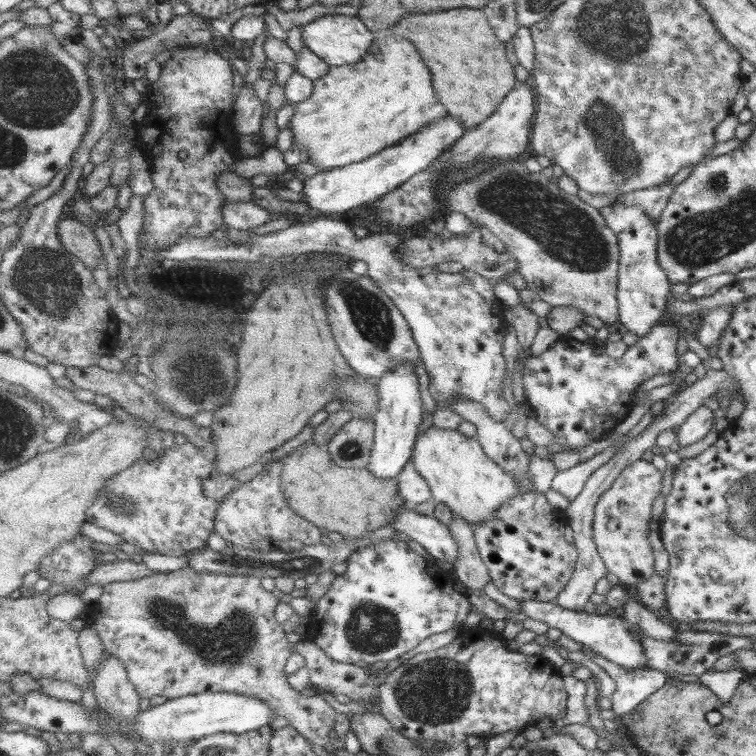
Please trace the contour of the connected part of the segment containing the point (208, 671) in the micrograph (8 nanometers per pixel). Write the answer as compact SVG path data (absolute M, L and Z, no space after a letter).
M193 567L183 568L181 570L174 570L168 573L155 573L145 578L138 578L137 580L127 580L125 582L112 582L103 586L102 595L98 599L100 616L95 619L92 625L97 629L102 643L106 648L106 652L110 652L116 656L125 665L129 680L135 685L135 689L139 692L142 698L153 698L153 696L163 696L168 700L174 700L190 695L197 695L203 693L229 693L229 694L243 694L243 696L251 696L251 698L259 698L263 700L276 716L284 717L293 726L301 736L307 741L324 747L326 744L332 743L335 718L337 712L325 698L319 695L309 697L304 692L297 692L295 688L291 688L291 684L287 682L287 673L285 667L287 666L288 658L294 652L294 645L287 640L287 634L283 630L283 626L275 620L275 608L279 602L279 593L275 590L265 590L261 586L260 578L256 576L247 575L230 575L230 574L213 574L209 571L195 570Z

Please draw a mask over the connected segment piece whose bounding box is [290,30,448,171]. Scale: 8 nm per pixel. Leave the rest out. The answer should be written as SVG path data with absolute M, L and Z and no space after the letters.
M391 30L376 33L375 42L363 60L352 65L331 66L323 78L314 81L311 98L293 106L295 111L290 125L294 144L302 151L303 159L321 171L366 161L404 138L419 133L430 122L448 116L448 107L437 96L432 70L417 52L415 44L391 34Z

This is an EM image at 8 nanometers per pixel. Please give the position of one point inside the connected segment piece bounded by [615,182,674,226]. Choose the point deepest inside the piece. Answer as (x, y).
(653, 201)

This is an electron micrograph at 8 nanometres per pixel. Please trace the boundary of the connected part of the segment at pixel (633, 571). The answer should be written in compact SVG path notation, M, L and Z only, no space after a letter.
M639 459L623 470L613 487L602 494L593 521L598 551L620 584L639 584L654 576L655 555L648 539L649 522L653 518L653 502L661 492L663 473L651 461Z

